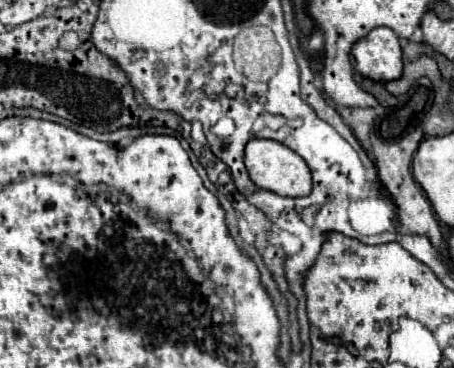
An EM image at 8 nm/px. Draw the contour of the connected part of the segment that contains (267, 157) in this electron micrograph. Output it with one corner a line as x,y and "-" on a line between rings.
259,137
249,139
245,145
245,167
249,171
251,181
261,189
269,189
283,197
305,197
311,193
313,179
307,163
293,149
279,141

